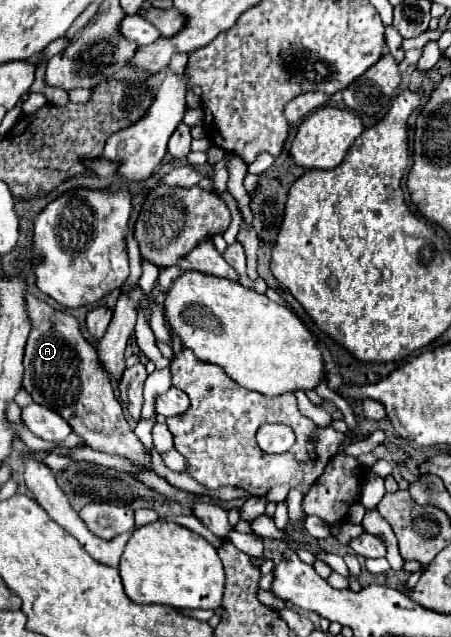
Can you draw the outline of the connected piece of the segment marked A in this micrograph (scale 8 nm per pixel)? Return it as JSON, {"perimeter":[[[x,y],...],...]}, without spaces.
{"perimeter":[[[27,295],[27,313],[33,329],[25,347],[23,389],[35,403],[47,405],[59,413],[91,449],[126,457],[152,470],[151,455],[145,452],[139,437],[123,417],[123,409],[113,395],[109,375],[105,375],[95,347],[83,339],[75,317],[53,309],[33,295]]]}

